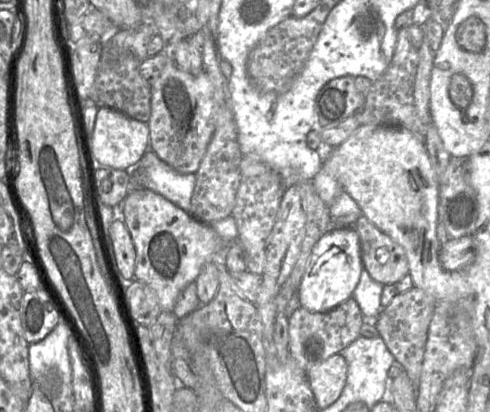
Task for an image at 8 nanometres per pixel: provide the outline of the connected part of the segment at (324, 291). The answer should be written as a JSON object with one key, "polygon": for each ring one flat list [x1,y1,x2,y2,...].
{"polygon":[[354,227,335,228,323,235,313,248,298,287,300,305,312,312,328,312,352,297,364,269,358,234]]}

